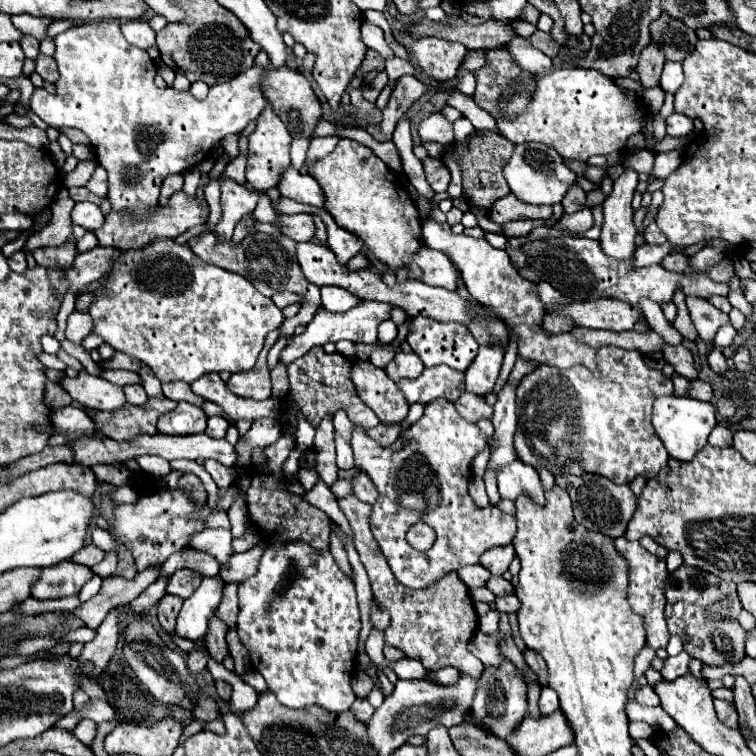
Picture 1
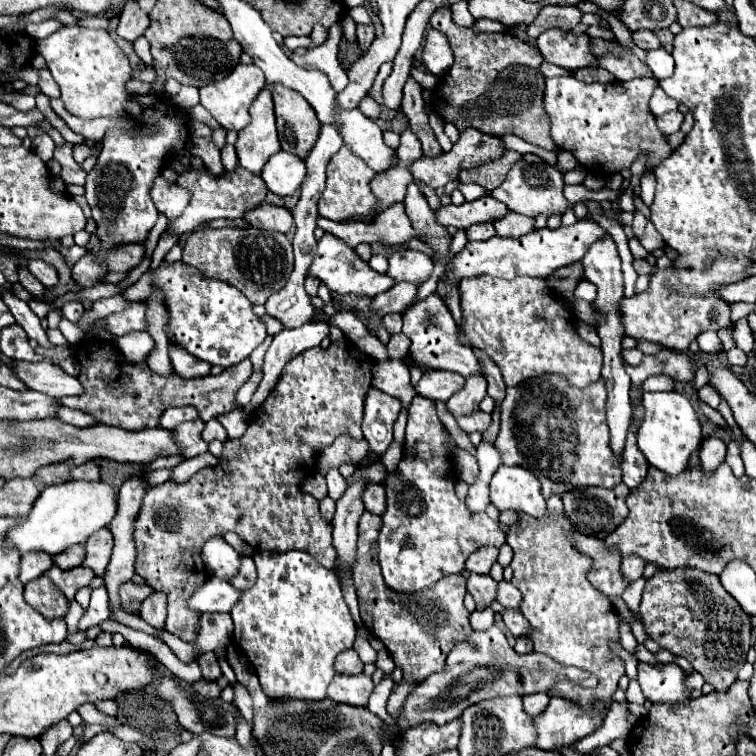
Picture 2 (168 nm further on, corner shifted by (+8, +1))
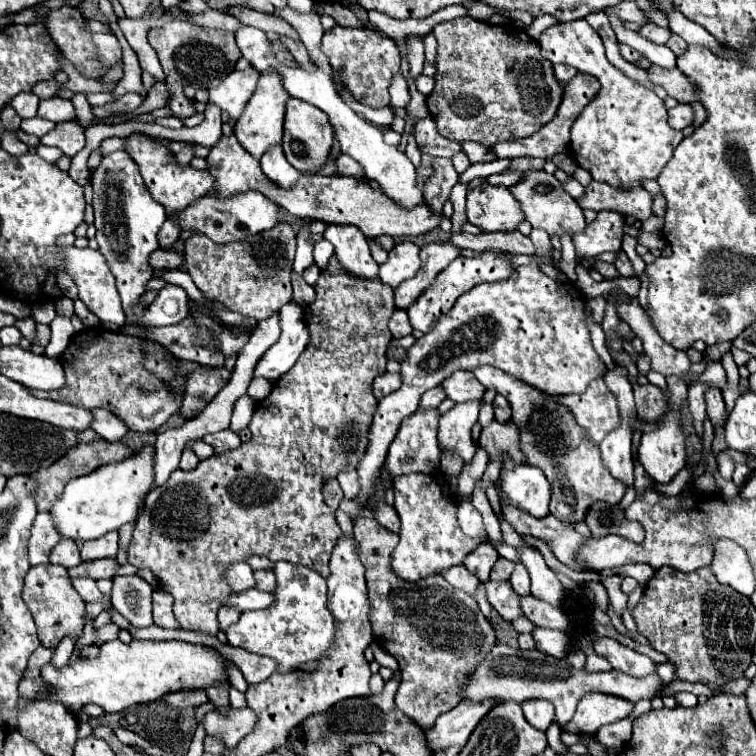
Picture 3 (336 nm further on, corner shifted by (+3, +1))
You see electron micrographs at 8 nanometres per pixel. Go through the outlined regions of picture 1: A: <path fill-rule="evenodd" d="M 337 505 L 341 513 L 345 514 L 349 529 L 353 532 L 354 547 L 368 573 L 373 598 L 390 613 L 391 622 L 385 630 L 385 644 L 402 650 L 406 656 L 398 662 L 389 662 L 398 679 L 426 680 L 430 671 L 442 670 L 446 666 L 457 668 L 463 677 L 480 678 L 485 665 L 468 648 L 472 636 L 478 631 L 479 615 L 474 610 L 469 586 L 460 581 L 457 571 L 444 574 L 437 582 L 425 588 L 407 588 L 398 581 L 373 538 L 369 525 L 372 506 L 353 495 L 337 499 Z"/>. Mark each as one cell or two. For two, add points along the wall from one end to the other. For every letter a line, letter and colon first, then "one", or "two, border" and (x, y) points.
A: two, border (406, 657), (417, 659), (429, 671)

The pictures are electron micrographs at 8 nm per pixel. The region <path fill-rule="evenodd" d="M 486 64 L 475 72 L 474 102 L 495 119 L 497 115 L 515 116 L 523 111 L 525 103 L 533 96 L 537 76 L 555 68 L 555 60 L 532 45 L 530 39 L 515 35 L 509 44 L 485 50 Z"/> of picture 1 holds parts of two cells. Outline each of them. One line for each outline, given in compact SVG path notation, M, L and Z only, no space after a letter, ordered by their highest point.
M515 35L514 39L505 48L512 55L517 66L521 66L522 70L531 72L535 76L544 75L555 68L555 60L546 56L544 52L532 45L530 39Z
M505 46L486 49L486 64L475 72L476 89L472 96L474 102L495 119L497 115L515 116L523 111L525 103L533 96L537 76L517 66Z

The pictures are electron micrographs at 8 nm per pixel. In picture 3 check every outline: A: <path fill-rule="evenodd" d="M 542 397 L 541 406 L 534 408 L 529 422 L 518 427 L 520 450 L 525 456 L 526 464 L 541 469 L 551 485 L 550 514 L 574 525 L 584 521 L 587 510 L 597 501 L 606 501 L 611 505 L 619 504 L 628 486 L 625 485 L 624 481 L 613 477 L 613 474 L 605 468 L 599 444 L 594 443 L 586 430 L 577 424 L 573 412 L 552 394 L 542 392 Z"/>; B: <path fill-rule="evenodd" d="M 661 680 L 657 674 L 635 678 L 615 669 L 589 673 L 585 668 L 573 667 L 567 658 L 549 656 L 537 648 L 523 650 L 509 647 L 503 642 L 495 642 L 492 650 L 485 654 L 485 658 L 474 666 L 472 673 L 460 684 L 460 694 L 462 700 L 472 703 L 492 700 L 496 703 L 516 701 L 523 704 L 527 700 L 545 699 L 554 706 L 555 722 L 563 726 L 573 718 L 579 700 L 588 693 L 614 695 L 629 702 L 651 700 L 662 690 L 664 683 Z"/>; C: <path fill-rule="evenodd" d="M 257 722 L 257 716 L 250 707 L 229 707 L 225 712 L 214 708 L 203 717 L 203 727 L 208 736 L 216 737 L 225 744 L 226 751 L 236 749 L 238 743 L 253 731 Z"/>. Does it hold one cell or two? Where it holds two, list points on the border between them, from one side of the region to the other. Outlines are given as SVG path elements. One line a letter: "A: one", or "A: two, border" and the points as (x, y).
A: one
B: one
C: one

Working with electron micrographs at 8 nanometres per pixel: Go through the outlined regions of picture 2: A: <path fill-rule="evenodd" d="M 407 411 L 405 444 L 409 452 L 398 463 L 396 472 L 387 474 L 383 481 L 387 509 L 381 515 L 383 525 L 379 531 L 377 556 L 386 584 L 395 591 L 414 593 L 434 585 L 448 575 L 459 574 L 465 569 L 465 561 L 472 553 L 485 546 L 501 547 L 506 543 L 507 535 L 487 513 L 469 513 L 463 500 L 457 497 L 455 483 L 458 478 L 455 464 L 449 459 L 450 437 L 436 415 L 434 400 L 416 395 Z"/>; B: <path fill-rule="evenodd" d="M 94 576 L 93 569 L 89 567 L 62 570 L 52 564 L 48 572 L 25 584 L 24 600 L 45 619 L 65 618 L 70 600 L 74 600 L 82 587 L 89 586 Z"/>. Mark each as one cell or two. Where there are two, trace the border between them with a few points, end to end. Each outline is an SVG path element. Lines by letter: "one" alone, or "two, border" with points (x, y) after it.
A: one
B: two, border (45, 573), (58, 587), (69, 600)

